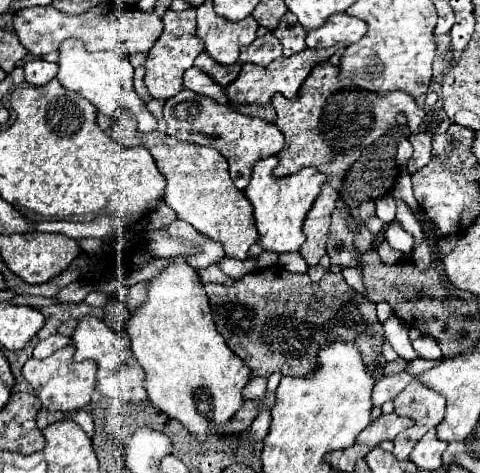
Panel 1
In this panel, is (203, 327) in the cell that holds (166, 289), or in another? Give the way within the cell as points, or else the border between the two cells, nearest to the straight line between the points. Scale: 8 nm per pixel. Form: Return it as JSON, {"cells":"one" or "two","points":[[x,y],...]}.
{"cells":"one","points":[[192,310]]}

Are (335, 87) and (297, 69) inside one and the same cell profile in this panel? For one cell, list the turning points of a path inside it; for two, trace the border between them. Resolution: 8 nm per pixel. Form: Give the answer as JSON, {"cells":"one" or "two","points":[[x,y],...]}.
{"cells":"two","points":[[295,99],[300,92],[300,87],[302,87],[308,75],[310,75],[312,69],[317,64],[329,61]]}

